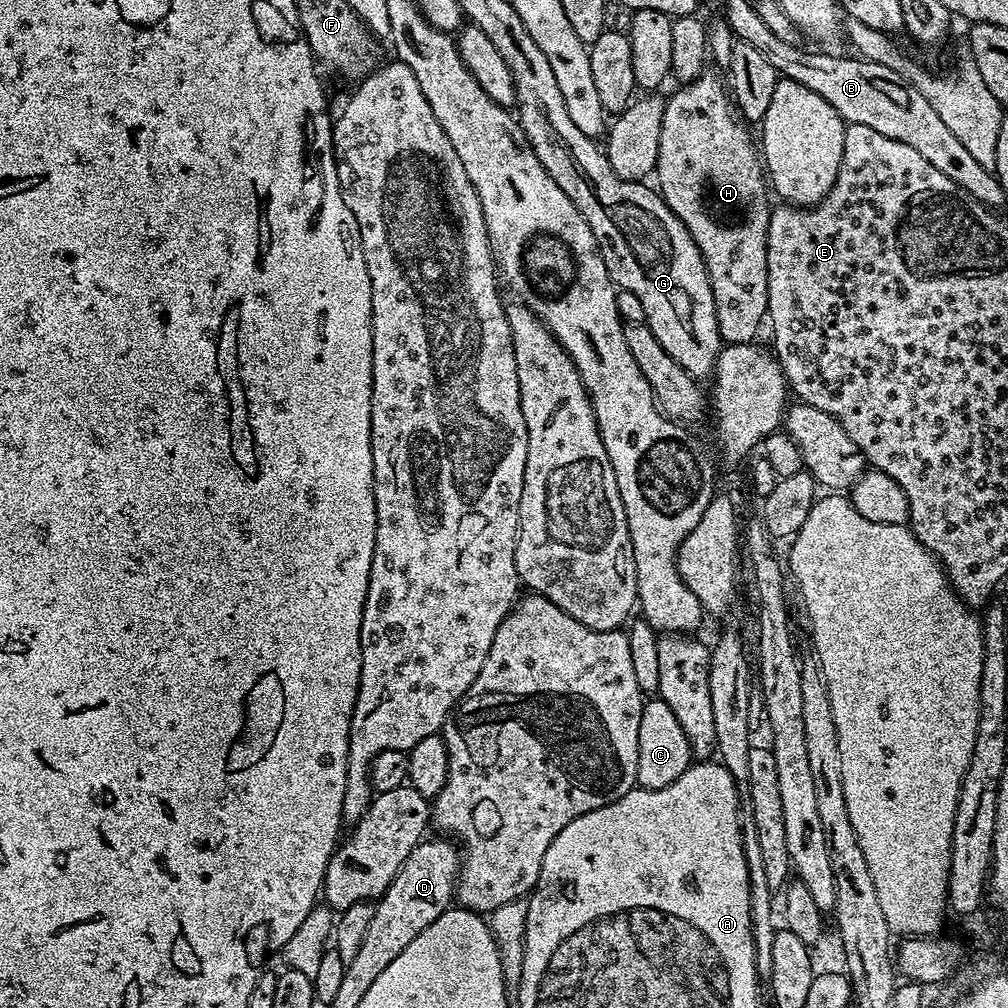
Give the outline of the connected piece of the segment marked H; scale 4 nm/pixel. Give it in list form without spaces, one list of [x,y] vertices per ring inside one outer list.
[[[705,70],[692,83],[677,89],[672,97],[664,100],[654,180],[657,180],[655,183],[666,206],[670,206],[672,213],[684,223],[704,259],[714,294],[721,341],[725,345],[750,344],[757,339],[760,323],[765,323],[768,314],[766,250],[774,204],[768,201],[770,184],[766,179],[766,169],[753,133],[752,136],[748,133],[749,125],[742,119],[721,77],[719,80],[711,70]]]

